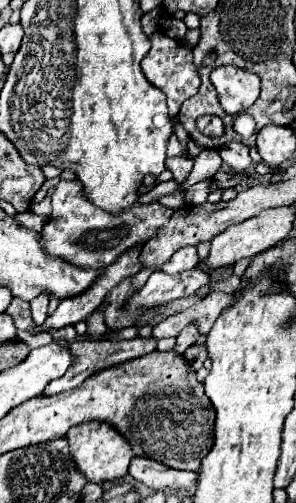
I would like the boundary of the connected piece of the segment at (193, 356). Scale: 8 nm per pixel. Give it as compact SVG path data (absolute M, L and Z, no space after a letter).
M194 344L192 348L188 348L188 352L184 354L184 358L192 364L194 370L200 370L202 364L204 364L204 360L208 358L208 350L206 350L206 346L198 346L198 344Z

